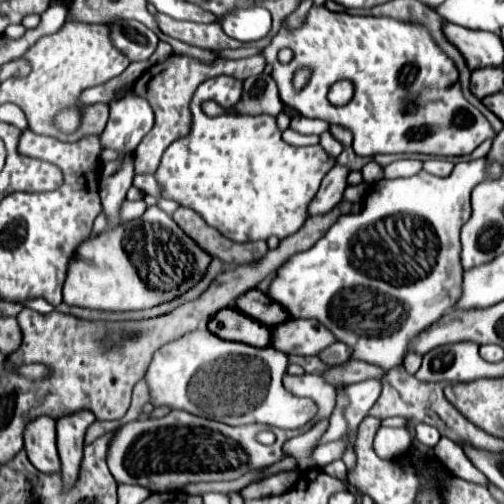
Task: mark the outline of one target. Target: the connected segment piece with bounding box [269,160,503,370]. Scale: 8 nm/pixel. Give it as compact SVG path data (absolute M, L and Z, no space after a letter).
M469 160L469 162L459 162L451 176L447 178L437 178L433 174L427 174L427 172L419 172L411 178L395 178L395 180L379 180L371 186L365 202L363 202L363 208L359 214L347 214L347 216L339 216L339 220L325 232L323 238L317 240L315 246L311 246L309 250L301 252L301 254L295 254L289 258L289 262L285 262L279 270L277 270L277 276L275 280L271 282L271 288L269 288L269 298L273 298L275 302L281 302L283 308L287 308L287 312L293 316L293 318L315 318L319 320L321 324L325 324L339 342L345 342L347 346L353 348L353 354L351 358L357 358L357 360L363 360L363 362L369 362L369 364L375 364L383 370L389 370L397 364L403 362L403 356L405 356L405 350L409 346L409 342L421 332L425 330L429 324L433 324L435 320L441 318L441 314L445 314L447 310L453 308L453 302L459 300L461 296L461 276L463 276L463 268L461 268L461 262L459 262L459 252L461 252L461 244L459 244L459 230L461 226L469 220L469 214L471 214L471 190L485 182L485 180L497 180L497 176L503 172L501 164L497 164L495 160Z

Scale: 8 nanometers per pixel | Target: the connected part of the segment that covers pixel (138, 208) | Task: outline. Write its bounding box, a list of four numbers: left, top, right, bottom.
[121,200,147,220]

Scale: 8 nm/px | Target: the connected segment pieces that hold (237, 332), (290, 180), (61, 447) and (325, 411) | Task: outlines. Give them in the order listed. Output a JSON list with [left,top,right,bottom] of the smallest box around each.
[[209,308,271,348],[155,76,335,242],[57,410,95,486],[283,374,335,422]]

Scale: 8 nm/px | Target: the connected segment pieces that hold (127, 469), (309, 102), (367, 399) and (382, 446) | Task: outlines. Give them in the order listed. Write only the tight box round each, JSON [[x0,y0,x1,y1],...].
[[109,410,305,492],[263,6,495,156],[341,380,381,470],[375,426,411,460]]

